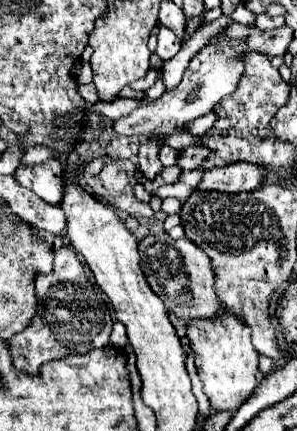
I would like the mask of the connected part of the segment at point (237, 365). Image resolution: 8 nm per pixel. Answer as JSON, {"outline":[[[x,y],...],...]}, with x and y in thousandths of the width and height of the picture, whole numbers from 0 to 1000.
{"outline":[[[758,715],[758,729],[731,742],[636,747],[630,784],[650,798],[650,817],[663,817],[657,849],[710,947],[724,956],[791,956],[852,914],[872,882],[872,821],[845,798],[838,761],[798,747],[798,738]]]}

